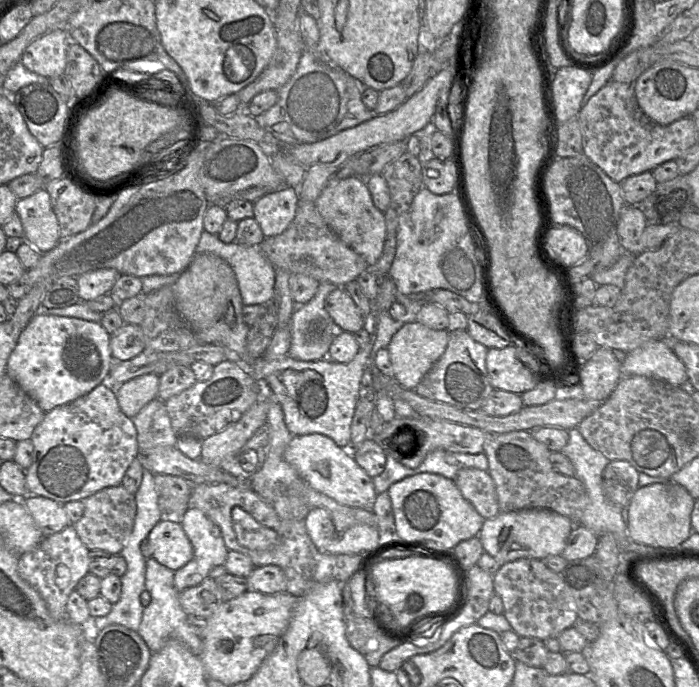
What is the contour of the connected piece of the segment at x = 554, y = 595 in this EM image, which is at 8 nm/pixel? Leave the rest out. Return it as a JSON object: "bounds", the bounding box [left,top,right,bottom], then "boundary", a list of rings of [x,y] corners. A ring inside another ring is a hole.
{"bounds":[493,558,579,640],"boundary":[[[520,558],[501,564],[493,576],[494,592],[502,599],[503,615],[519,637],[540,640],[557,638],[579,618],[575,603],[559,573],[550,570],[543,561]]]}

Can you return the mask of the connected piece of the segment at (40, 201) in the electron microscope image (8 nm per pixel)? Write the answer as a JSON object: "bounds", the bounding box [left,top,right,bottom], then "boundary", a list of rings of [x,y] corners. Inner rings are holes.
{"bounds":[15,188,61,253],"boundary":[[[45,188],[18,199],[15,212],[22,223],[23,238],[40,253],[50,251],[61,239],[59,223]]]}

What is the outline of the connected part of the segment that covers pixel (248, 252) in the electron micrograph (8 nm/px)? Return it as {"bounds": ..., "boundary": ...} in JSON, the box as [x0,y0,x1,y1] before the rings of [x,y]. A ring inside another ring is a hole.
{"bounds":[196,230,276,305],"boundary":[[[203,230],[196,247],[196,253],[215,254],[229,263],[235,272],[244,305],[267,305],[273,301],[276,269],[262,253],[259,246],[244,246],[236,241],[224,243],[217,235]]]}

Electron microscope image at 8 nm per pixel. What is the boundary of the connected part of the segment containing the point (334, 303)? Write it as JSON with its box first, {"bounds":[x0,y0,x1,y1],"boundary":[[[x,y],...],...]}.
{"bounds":[325,287,366,333],"boundary":[[[342,287],[326,297],[325,309],[340,331],[355,333],[366,326],[360,309]]]}

